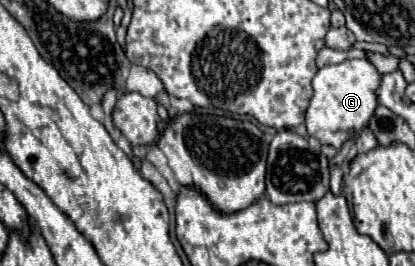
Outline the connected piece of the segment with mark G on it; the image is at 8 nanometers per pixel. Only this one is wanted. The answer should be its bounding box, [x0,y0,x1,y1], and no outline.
[306,60,380,148]

